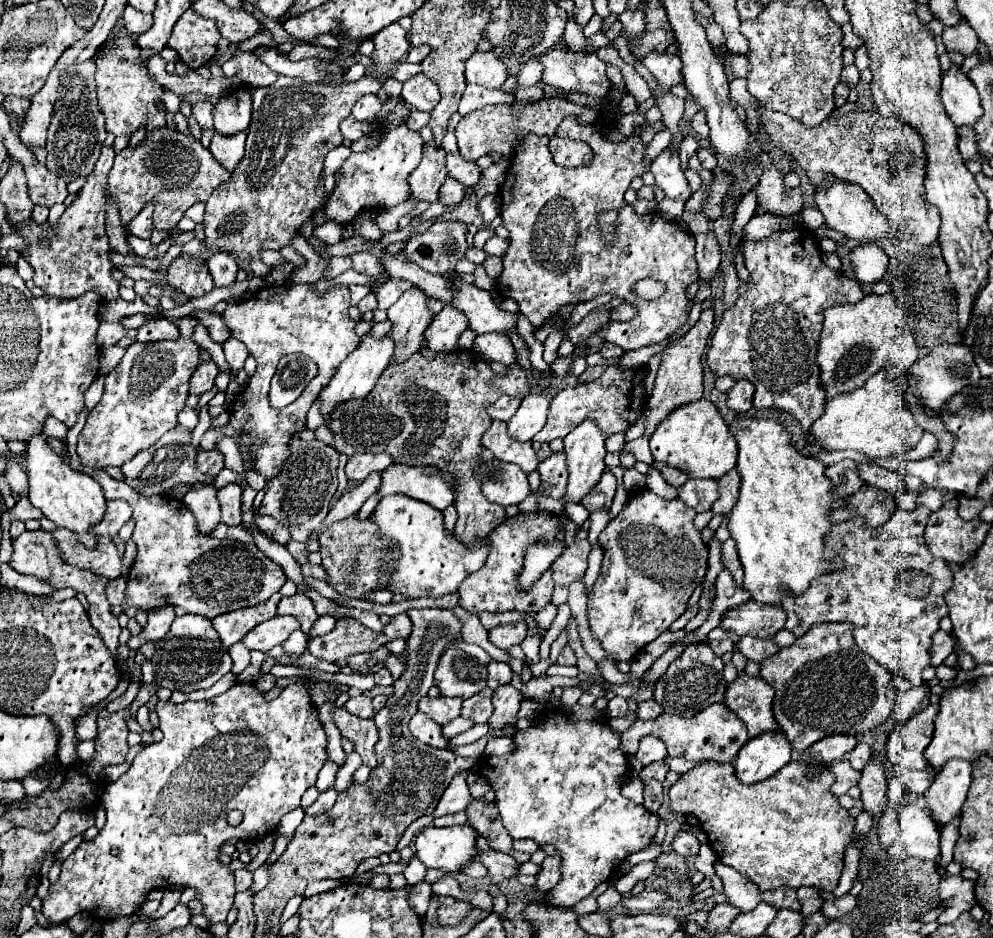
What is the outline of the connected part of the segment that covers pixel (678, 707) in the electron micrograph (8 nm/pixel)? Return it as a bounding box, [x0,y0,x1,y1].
[654,643,726,717]

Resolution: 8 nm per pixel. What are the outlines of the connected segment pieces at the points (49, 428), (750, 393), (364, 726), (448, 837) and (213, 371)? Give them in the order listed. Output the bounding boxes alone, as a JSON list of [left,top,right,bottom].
[[44,417,68,441],[726,381,754,413],[332,707,378,767],[416,825,476,873],[190,361,218,395]]

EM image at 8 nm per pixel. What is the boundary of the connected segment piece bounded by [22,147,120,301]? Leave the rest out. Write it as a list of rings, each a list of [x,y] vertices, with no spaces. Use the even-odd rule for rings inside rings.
[[[102,147],[100,159],[96,161],[96,169],[88,177],[86,185],[78,191],[78,197],[72,205],[66,207],[66,211],[60,217],[58,231],[50,228],[48,221],[38,225],[30,221],[22,227],[22,237],[30,243],[28,251],[24,251],[26,261],[34,269],[34,285],[40,287],[46,295],[52,297],[62,297],[62,299],[74,299],[84,295],[86,291],[96,291],[102,295],[106,301],[118,299],[118,281],[110,277],[112,263],[110,263],[110,245],[108,237],[104,231],[104,219],[106,219],[106,199],[104,199],[104,189],[106,189],[106,177],[112,169],[114,161],[114,149],[112,147]],[[48,239],[50,245],[42,247],[40,241]]]

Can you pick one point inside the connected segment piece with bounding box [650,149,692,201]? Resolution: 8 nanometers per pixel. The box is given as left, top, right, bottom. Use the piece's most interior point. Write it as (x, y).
(669, 177)

